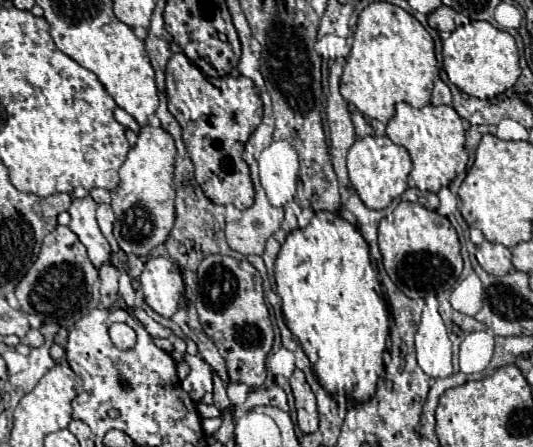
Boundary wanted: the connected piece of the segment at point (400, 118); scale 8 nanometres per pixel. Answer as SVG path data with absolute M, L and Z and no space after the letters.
M405 102L395 106L395 116L387 124L387 136L395 142L407 148L413 170L411 170L411 182L421 192L439 192L443 186L449 186L449 182L461 174L467 166L467 152L465 152L465 130L461 126L461 118L451 106L425 106L425 108L413 108Z

